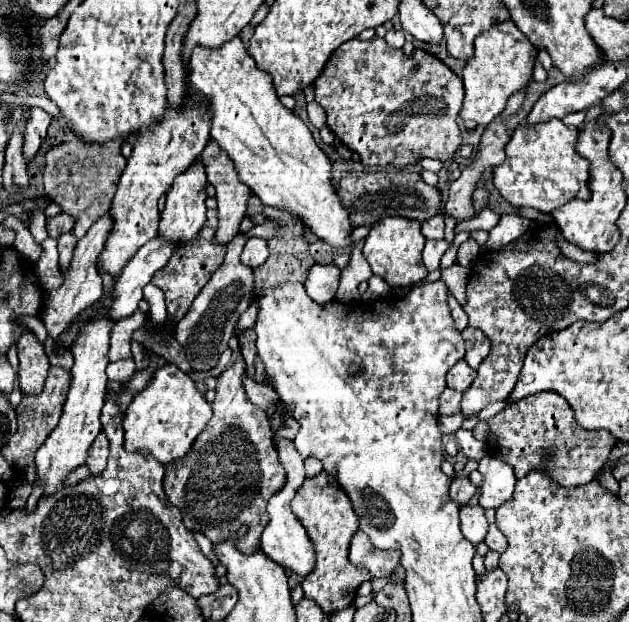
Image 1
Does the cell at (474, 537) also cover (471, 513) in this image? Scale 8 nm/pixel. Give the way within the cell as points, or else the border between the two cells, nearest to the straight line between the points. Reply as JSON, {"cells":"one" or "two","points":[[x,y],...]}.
{"cells":"one","points":[[477,525]]}

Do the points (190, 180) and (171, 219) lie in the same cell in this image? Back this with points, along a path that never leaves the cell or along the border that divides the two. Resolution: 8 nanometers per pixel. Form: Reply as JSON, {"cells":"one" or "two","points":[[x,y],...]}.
{"cells":"one","points":[[170,204]]}

